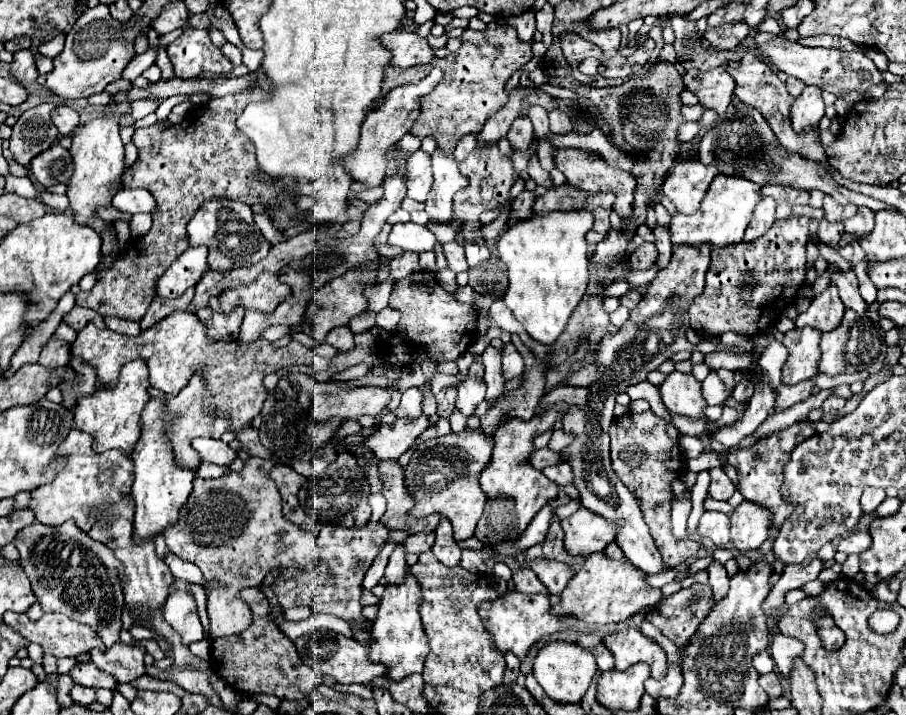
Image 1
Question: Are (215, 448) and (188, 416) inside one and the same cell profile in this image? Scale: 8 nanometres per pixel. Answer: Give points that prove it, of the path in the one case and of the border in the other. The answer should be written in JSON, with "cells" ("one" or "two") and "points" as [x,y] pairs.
{"cells":"two","points":[[203,463],[201,456],[191,445],[193,439],[197,437],[220,439]]}

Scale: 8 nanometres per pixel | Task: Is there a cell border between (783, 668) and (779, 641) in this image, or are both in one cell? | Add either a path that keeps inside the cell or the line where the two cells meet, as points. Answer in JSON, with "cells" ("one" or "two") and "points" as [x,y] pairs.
{"cells":"one","points":[[781,655]]}

